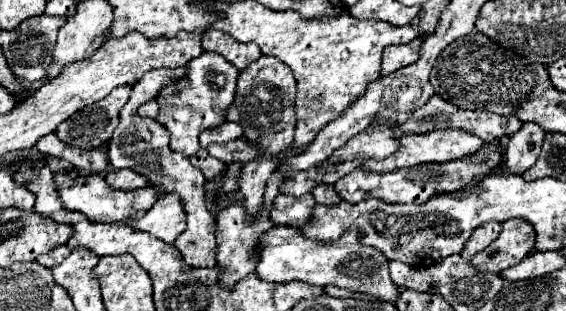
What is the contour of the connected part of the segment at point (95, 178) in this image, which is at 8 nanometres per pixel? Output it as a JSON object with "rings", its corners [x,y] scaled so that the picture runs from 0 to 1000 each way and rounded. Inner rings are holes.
{"rings":[[[102,550],[95,563],[95,582],[102,595],[106,640],[120,678],[141,678],[159,711],[177,717],[226,717],[230,704],[247,704],[279,640],[279,614],[269,595],[237,614],[208,614],[184,588],[184,563],[145,563],[138,576],[127,576],[120,550]]]}

